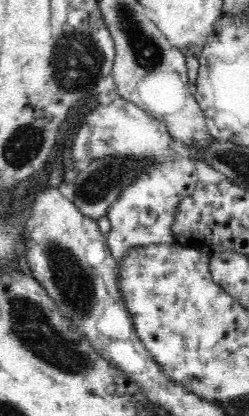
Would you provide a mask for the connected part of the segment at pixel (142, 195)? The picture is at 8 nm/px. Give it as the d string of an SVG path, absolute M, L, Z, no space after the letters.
M122 97L115 98L107 106L98 105L92 114L86 116L86 122L76 132L71 152L75 162L87 160L90 163L104 156L131 156L147 162L147 167L122 189L118 200L107 210L111 222L107 243L118 262L130 247L177 243L171 234L171 226L178 203L194 194L198 172L190 157L181 156L172 148L170 137L167 127L160 120Z

